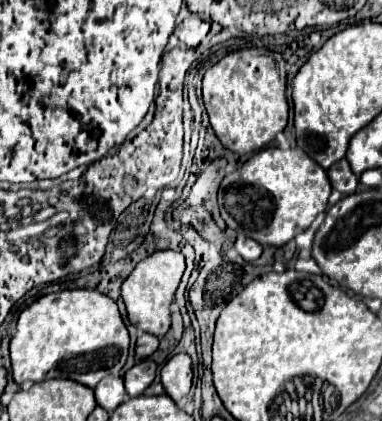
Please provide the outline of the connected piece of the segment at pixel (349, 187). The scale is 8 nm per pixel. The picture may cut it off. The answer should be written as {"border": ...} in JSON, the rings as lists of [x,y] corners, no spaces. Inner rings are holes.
{"border":[[[339,160],[337,164],[333,164],[333,168],[327,170],[327,176],[331,180],[331,186],[345,196],[353,194],[357,188],[357,182],[359,182],[357,176],[351,172],[347,160]]]}

